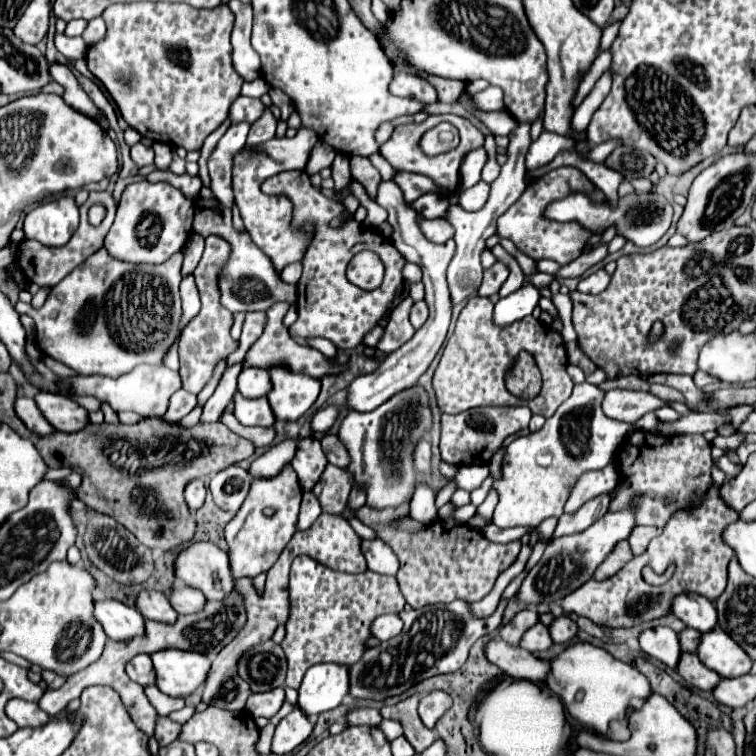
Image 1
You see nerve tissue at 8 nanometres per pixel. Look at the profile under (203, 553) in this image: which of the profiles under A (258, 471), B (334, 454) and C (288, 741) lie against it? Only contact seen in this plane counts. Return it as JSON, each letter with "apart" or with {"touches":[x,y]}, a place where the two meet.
{"A":"apart","B":"apart","C":"apart"}

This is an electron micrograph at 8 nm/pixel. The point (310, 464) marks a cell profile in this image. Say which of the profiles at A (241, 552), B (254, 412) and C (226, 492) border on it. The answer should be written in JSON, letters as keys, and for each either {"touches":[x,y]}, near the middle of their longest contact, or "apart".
{"A":{"touches":[297,477]},"B":"apart","C":"apart"}

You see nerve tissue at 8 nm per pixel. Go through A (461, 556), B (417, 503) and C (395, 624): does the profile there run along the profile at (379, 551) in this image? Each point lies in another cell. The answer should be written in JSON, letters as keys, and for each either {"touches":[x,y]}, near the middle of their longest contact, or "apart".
{"A":{"touches":[391,551]},"B":"apart","C":"apart"}

